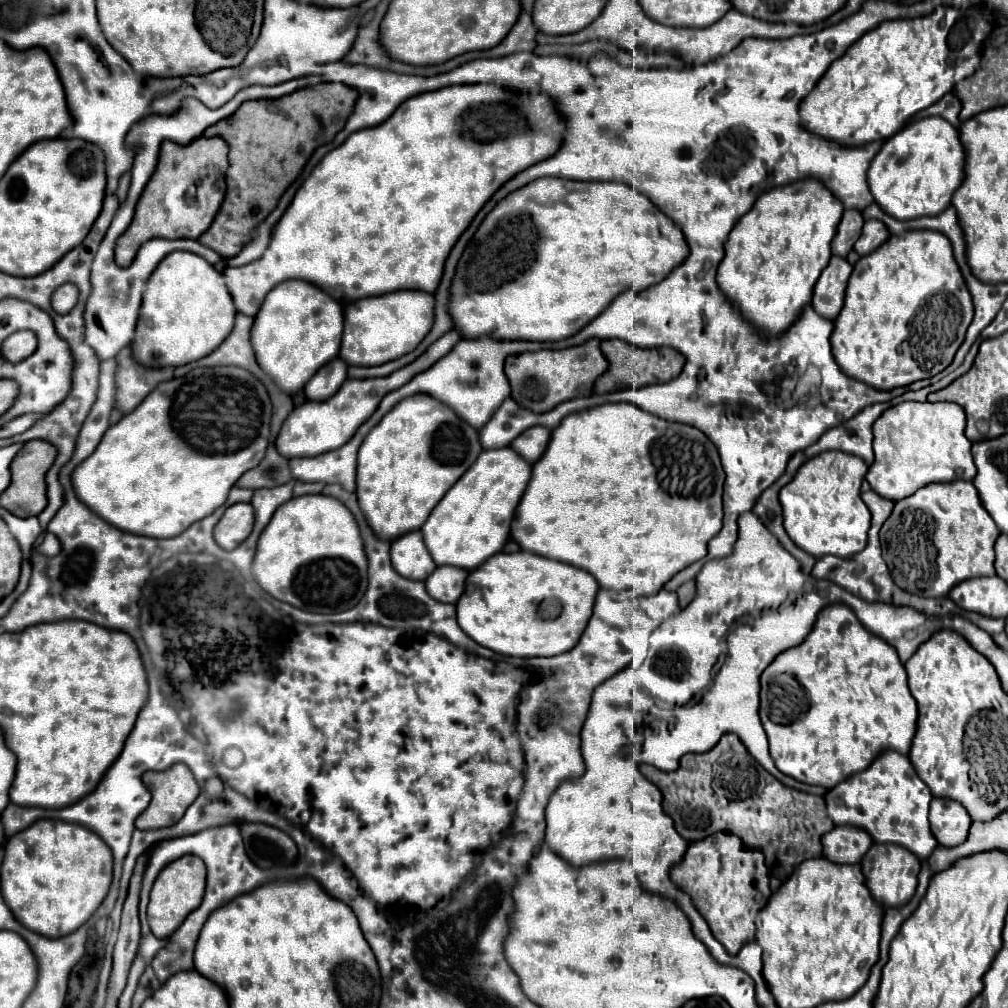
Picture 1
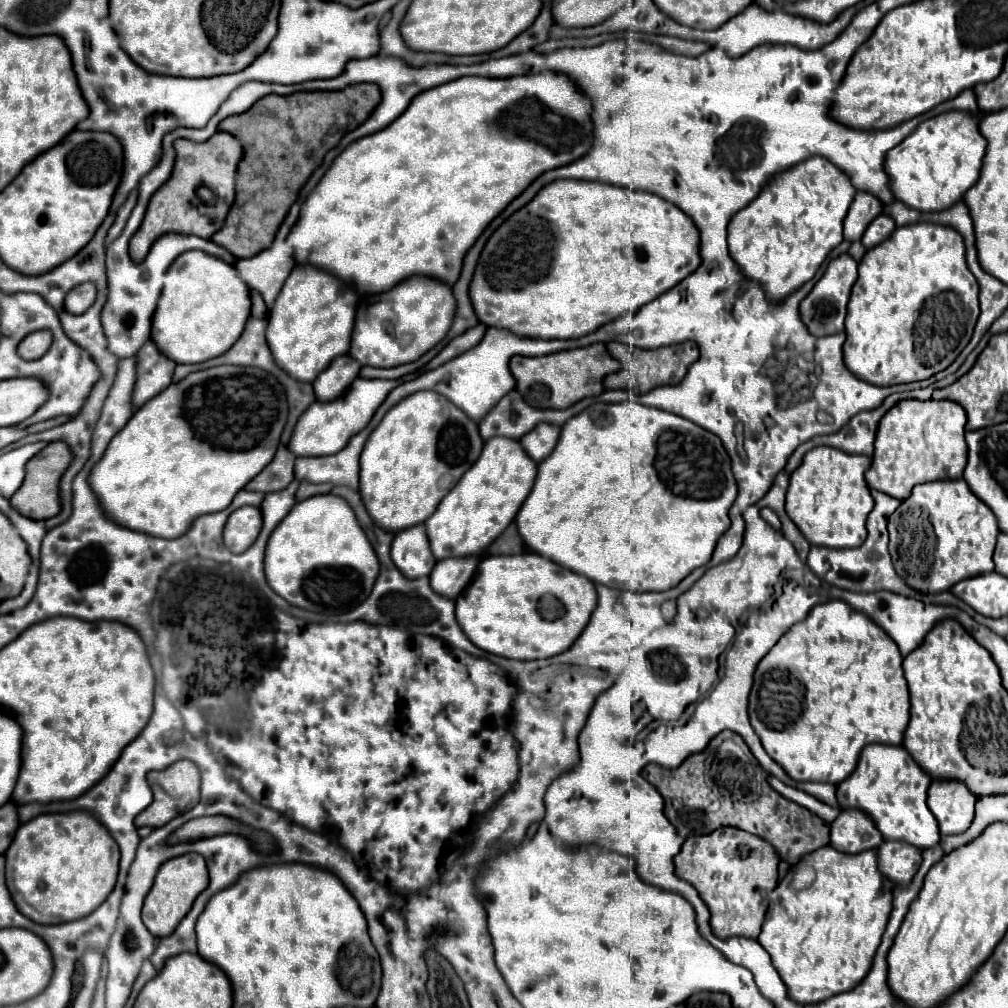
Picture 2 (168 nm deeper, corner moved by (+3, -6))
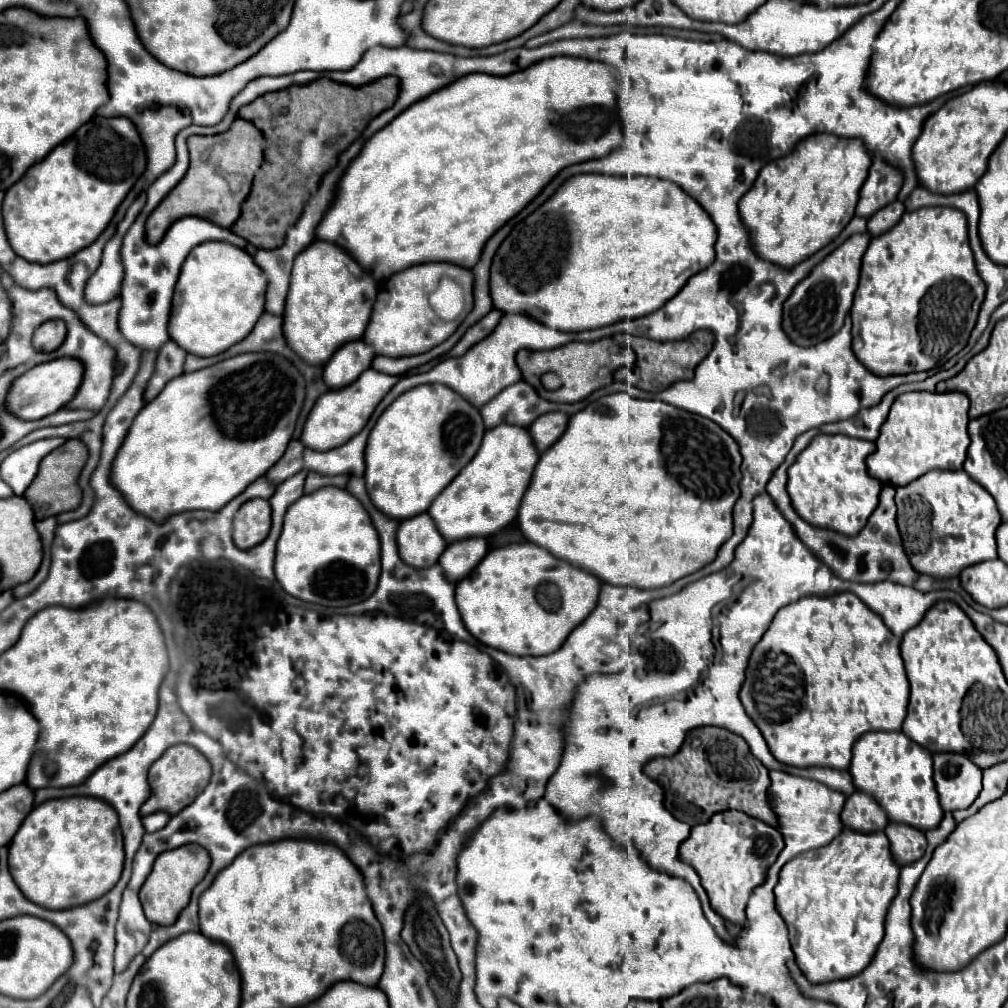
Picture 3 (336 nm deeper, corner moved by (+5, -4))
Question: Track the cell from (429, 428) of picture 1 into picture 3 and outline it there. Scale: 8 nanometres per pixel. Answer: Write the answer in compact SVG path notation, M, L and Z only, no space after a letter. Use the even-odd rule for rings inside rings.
M422 384L400 394L378 418L370 432L366 446L366 490L386 516L406 520L430 508L434 498L454 480L454 476L474 458L484 436L484 422L480 410L444 384Z

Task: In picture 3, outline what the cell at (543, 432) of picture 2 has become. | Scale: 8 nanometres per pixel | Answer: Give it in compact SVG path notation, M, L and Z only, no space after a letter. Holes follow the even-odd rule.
M550 412L550 414L544 414L542 418L536 418L528 430L538 450L544 452L562 436L566 426L568 426L568 416L564 412Z

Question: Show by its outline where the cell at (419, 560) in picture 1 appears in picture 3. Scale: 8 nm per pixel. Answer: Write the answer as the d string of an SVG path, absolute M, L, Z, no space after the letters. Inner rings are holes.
M428 512L400 522L398 552L406 564L414 568L428 568L438 562L446 546L446 540L434 526L434 520Z

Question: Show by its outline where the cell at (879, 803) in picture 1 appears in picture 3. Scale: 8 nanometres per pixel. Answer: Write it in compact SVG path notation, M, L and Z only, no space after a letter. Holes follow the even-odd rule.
M866 732L852 746L850 774L854 786L878 800L892 822L910 824L918 830L936 828L942 820L938 792L932 780L932 754L910 740L904 732Z

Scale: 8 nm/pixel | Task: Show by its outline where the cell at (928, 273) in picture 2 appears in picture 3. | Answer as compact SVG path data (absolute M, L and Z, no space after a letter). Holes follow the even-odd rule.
M920 208L906 212L886 234L874 236L862 262L860 284L852 304L852 350L858 360L878 376L910 374L940 366L942 338L944 362L956 356L968 342L976 324L986 284L982 282L968 242L968 222L956 208Z

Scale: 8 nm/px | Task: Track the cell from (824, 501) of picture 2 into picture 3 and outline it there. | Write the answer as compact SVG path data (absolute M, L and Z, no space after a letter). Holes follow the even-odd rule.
M818 434L808 448L796 458L796 462L788 470L788 494L792 498L794 510L814 526L832 528L846 536L854 536L862 530L874 508L878 506L878 494L882 490L882 482L872 478L866 470L866 458L876 450L876 444L862 438L852 438L846 434Z

